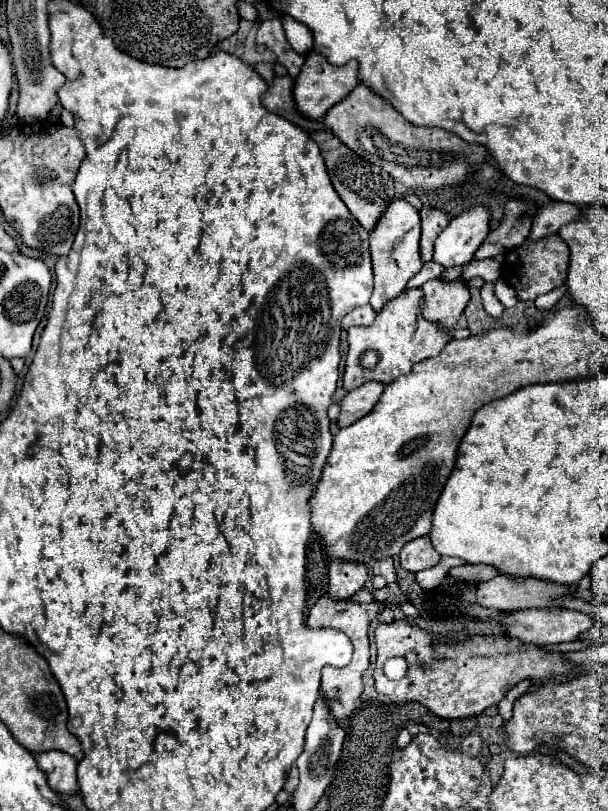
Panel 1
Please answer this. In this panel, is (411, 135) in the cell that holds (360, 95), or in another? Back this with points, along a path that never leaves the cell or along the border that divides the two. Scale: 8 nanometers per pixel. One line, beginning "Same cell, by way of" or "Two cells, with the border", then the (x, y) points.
Same cell, by way of (381, 122)

